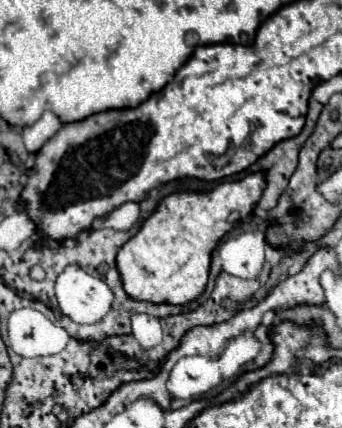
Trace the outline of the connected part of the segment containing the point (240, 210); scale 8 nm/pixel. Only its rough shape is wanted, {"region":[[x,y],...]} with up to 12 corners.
{"region":[[264,175],[168,195],[118,251],[126,295],[186,305]]}

